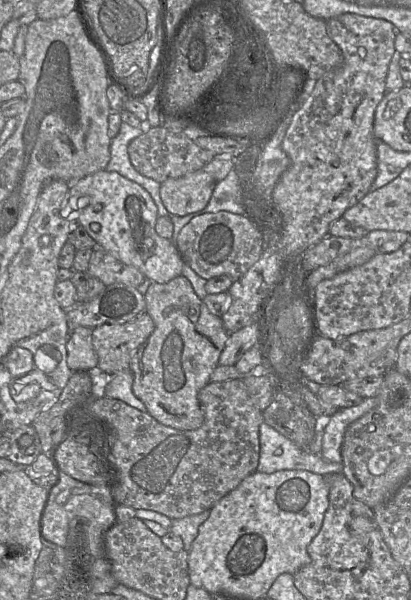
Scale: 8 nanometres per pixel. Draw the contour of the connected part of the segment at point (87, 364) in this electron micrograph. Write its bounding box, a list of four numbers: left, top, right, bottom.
[67,326,98,371]

